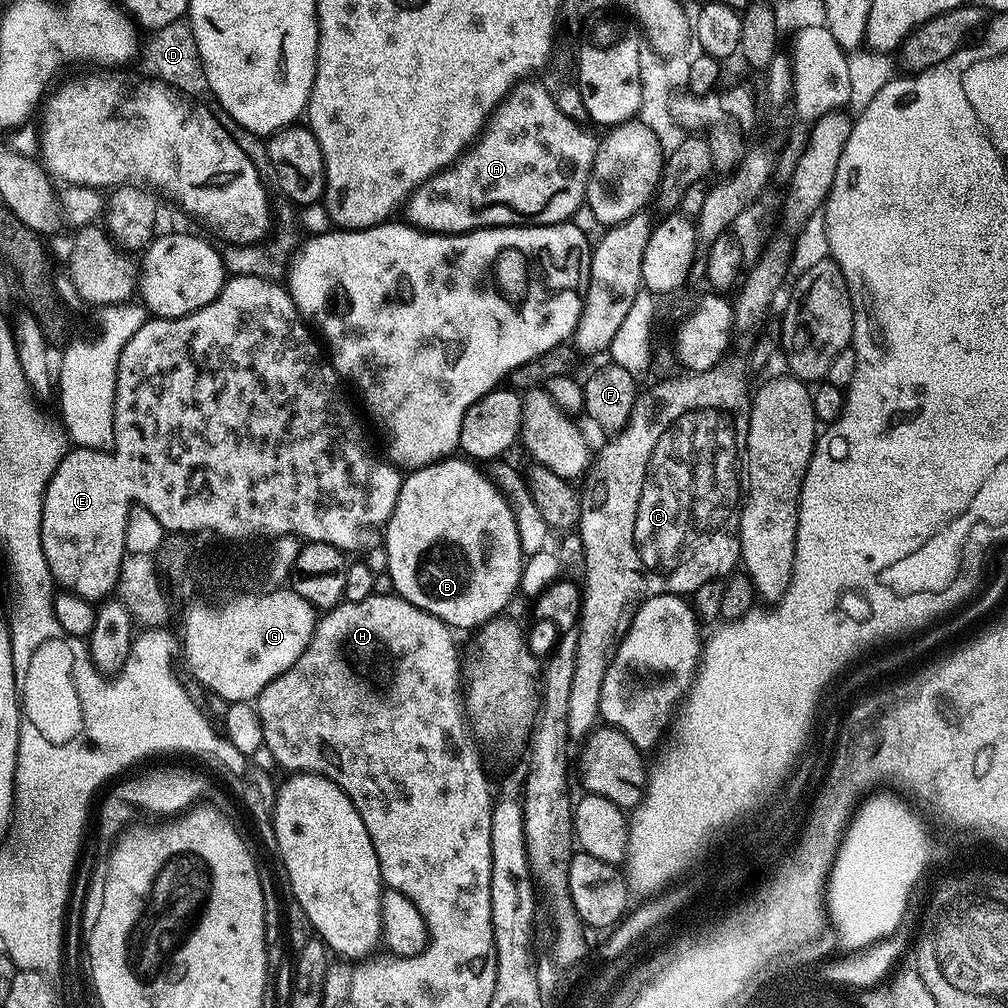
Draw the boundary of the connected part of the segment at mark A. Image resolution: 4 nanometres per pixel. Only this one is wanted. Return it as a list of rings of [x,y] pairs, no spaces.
[[[525,78],[510,89],[507,96],[497,104],[492,115],[488,117],[484,129],[476,137],[474,143],[451,166],[437,172],[420,185],[406,201],[408,208],[407,223],[413,228],[419,228],[429,234],[459,234],[474,232],[478,228],[510,228],[513,226],[535,226],[538,224],[562,224],[573,219],[581,204],[585,203],[588,195],[588,181],[592,179],[592,167],[596,161],[597,137],[592,137],[577,121],[571,120],[562,110],[558,110],[556,97],[544,84],[539,84],[536,78]]]

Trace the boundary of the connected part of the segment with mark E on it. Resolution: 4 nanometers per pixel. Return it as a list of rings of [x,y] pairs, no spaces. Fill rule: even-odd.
[[[77,446],[65,451],[58,470],[52,475],[44,491],[41,530],[43,563],[48,563],[48,568],[52,571],[51,579],[61,589],[93,602],[103,601],[117,591],[119,567],[126,555],[124,543],[128,510],[133,504],[126,474],[118,470],[111,451]]]

